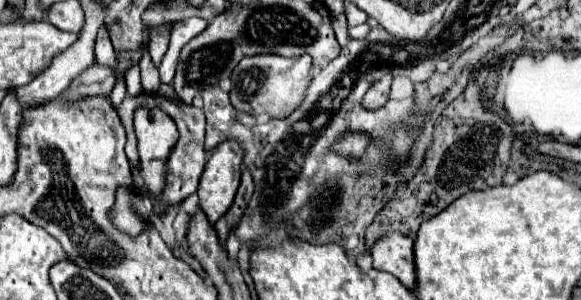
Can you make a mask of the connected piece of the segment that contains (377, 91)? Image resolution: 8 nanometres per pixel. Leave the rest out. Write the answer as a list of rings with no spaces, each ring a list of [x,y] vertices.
[[[385,75],[383,79],[379,79],[377,83],[373,83],[373,85],[369,87],[369,91],[365,93],[365,97],[363,97],[363,101],[361,101],[367,111],[375,111],[375,109],[379,109],[379,107],[387,101],[391,81],[393,81],[393,77],[391,77],[391,75]]]

